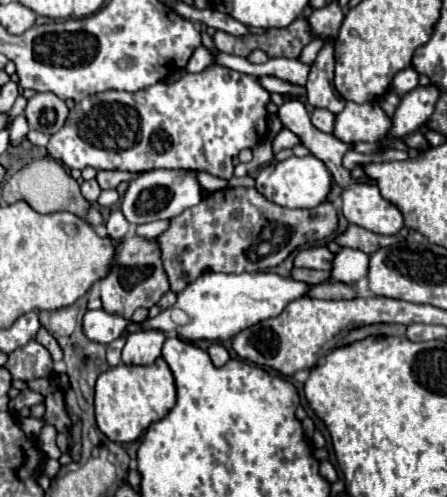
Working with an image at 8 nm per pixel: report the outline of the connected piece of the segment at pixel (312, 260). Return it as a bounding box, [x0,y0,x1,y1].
[294,246,334,270]

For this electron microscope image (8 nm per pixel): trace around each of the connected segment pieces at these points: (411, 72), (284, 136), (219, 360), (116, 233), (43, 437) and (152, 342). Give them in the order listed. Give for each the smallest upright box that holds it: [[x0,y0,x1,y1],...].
[[392,66,418,96],[272,130,302,156],[208,344,230,366],[106,210,130,240],[38,425,61,460],[122,330,166,366]]

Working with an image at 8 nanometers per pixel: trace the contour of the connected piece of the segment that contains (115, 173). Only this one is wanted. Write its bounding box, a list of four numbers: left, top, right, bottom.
[96,170,138,190]

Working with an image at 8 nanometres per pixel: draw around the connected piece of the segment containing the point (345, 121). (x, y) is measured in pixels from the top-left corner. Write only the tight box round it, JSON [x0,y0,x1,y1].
[332,102,392,142]

